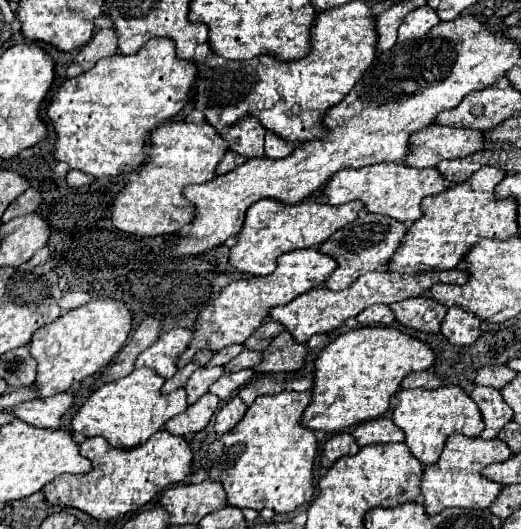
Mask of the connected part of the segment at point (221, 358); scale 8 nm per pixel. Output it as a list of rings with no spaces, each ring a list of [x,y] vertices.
[[[231,345],[231,347],[225,347],[225,349],[221,349],[221,351],[217,351],[217,353],[213,353],[213,357],[211,357],[211,361],[205,365],[205,367],[215,367],[215,365],[225,365],[225,363],[229,363],[233,357],[237,357],[239,353],[243,351],[243,345]]]

